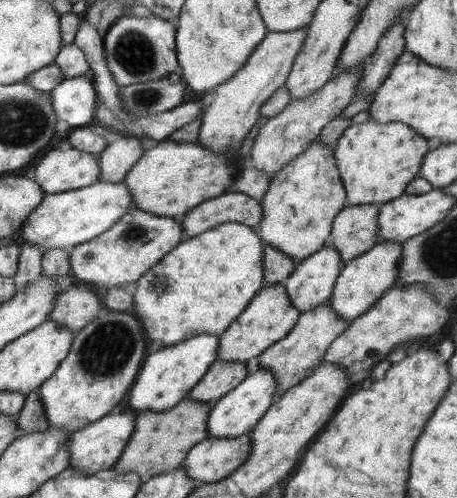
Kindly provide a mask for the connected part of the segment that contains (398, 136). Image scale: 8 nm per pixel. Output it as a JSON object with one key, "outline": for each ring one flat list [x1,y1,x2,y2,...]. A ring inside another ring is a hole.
{"outline":[[371,118,363,124,347,127,334,149,339,176,346,191,346,204,380,205,402,196,409,182,418,176,428,150,429,140,401,122,381,124]]}

